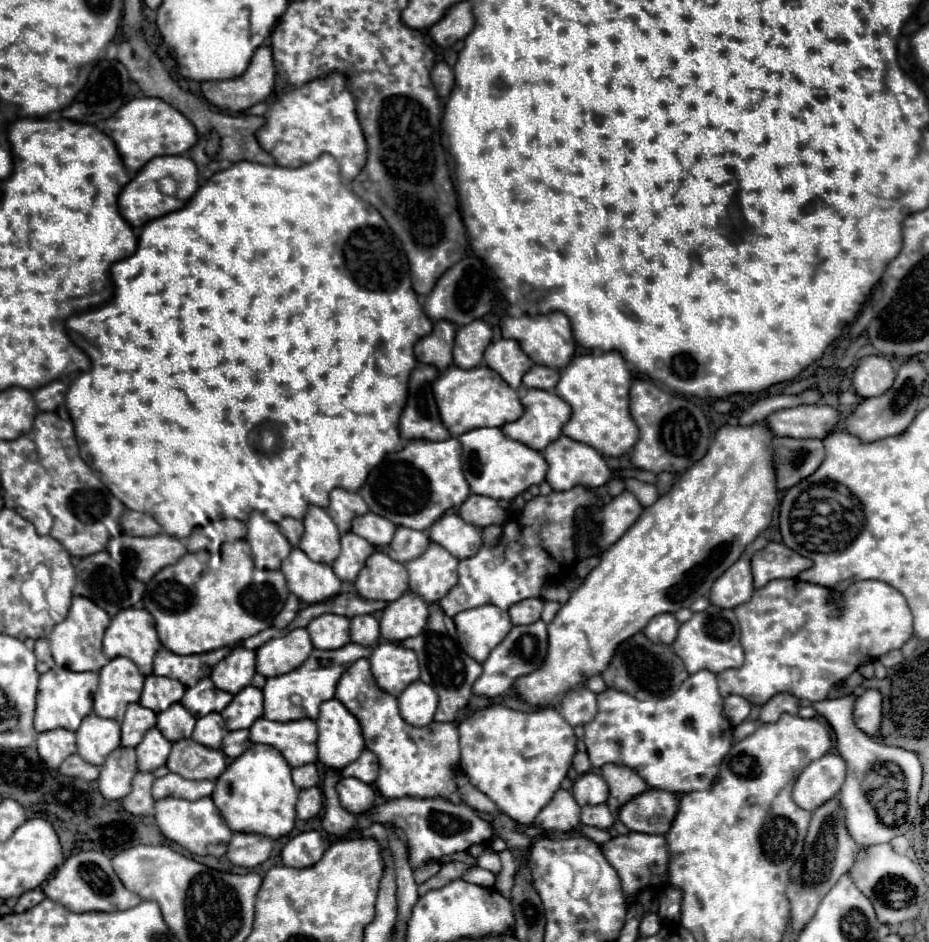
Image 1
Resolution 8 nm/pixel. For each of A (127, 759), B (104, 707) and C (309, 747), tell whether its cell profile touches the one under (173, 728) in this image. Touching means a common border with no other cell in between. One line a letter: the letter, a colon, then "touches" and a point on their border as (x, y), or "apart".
A: apart
B: apart
C: apart

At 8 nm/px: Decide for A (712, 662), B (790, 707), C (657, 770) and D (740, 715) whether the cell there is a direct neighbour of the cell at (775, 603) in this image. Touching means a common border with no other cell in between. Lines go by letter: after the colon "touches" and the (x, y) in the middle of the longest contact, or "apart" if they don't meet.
A: touches (739, 643)
B: touches (777, 694)
C: touches (718, 687)
D: touches (742, 696)

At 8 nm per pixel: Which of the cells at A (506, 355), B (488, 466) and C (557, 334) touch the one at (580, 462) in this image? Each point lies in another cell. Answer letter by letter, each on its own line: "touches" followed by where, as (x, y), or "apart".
A: apart
B: touches (545, 463)
C: apart

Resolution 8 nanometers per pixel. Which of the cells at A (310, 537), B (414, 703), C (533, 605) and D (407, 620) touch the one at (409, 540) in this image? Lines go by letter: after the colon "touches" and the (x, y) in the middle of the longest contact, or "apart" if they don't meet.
A: apart
B: apart
C: apart
D: apart

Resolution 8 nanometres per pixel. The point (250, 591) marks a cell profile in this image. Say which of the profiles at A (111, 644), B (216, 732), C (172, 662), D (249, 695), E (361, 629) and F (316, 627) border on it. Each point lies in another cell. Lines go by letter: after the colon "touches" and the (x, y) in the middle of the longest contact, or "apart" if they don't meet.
A: touches (154, 625)
B: apart
C: touches (195, 653)
D: apart
E: apart
F: apart

